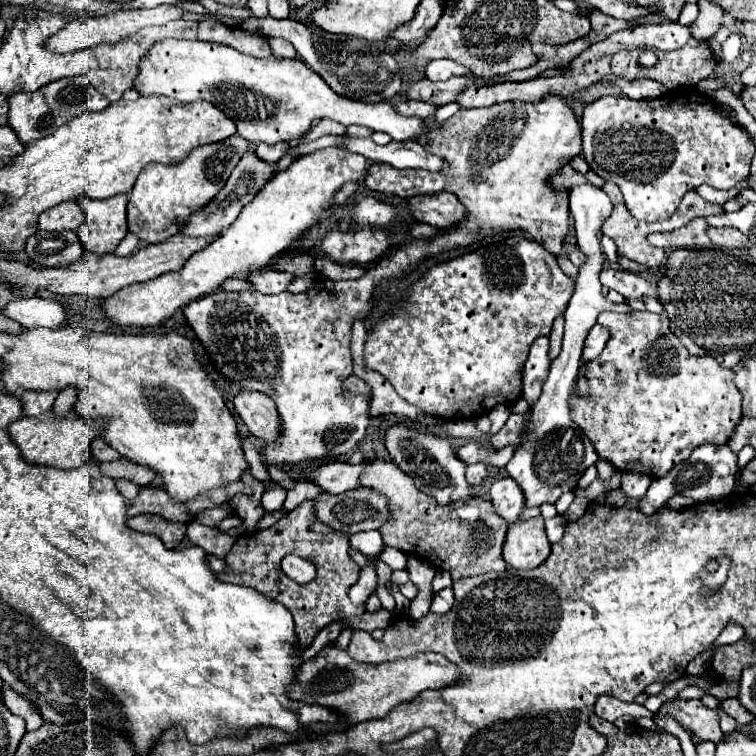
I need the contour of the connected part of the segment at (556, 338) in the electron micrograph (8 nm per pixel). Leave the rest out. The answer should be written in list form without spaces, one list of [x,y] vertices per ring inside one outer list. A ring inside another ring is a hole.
[[[556,317],[554,319],[554,327],[550,333],[550,357],[558,357],[560,349],[562,349],[562,335],[564,335],[564,317]]]

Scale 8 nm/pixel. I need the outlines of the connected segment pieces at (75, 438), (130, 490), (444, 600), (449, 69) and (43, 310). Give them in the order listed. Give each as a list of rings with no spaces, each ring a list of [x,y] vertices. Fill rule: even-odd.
[[[72,407],[66,417],[58,417],[54,409],[38,417],[22,417],[22,421],[18,419],[10,425],[10,437],[22,449],[22,457],[28,463],[72,469],[86,463],[86,459],[90,457],[90,441],[98,437],[102,429],[104,429],[104,423],[90,425],[86,419],[78,417],[78,411]]]
[[[118,479],[118,481],[116,481],[116,487],[118,487],[118,491],[120,491],[126,499],[134,499],[134,497],[138,495],[138,491],[140,491],[140,487],[138,487],[136,483],[126,481],[126,479]]]
[[[446,587],[446,589],[442,589],[442,591],[438,591],[438,593],[434,595],[430,609],[432,609],[434,613],[444,615],[444,613],[448,613],[448,611],[452,609],[452,605],[454,605],[454,591],[452,591],[452,587]]]
[[[438,59],[438,61],[430,61],[426,65],[426,77],[430,81],[438,83],[438,81],[446,81],[450,77],[472,77],[472,75],[464,65],[456,65],[450,59]]]
[[[24,297],[6,305],[4,313],[26,329],[34,329],[34,327],[58,329],[68,323],[66,307],[56,299]]]

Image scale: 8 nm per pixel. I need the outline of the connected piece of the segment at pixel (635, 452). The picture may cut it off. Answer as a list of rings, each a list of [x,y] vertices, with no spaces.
[[[602,311],[598,323],[606,325],[612,333],[604,351],[590,361],[582,371],[588,375],[592,397],[574,397],[572,419],[592,441],[598,455],[610,461],[618,471],[644,473],[650,477],[662,477],[678,463],[686,461],[690,453],[702,443],[726,445],[742,419],[742,395],[734,387],[732,369],[724,369],[710,355],[694,357],[682,345],[682,341],[670,331],[666,315],[640,313],[620,315]]]

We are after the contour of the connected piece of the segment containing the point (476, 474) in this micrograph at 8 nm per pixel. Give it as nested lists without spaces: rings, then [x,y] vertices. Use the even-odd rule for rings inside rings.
[[[474,463],[466,467],[466,479],[470,485],[480,485],[488,477],[488,467],[486,463]]]

